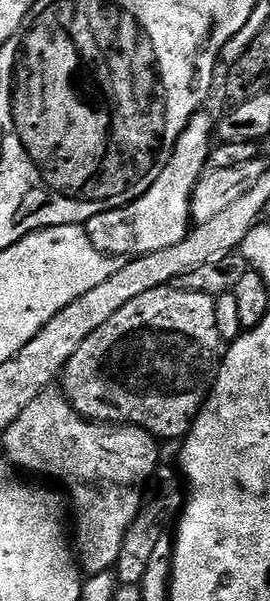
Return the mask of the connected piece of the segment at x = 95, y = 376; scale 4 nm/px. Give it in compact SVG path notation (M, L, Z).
M162 285L153 291L145 291L145 295L137 295L137 299L133 299L133 303L125 303L125 307L121 307L121 311L117 311L117 315L113 315L113 319L101 323L101 327L97 327L97 331L93 331L93 335L89 335L89 339L85 339L85 343L81 343L81 347L77 347L77 351L63 368L61 391L79 415L89 421L113 425L136 425L138 429L144 429L146 433L150 433L156 439L164 437L167 441L176 440L175 442L178 442L186 437L187 432L191 429L191 424L195 422L195 416L199 414L199 410L210 397L211 388L215 386L215 380L219 374L219 368L223 365L224 352L225 342L217 331L215 298L197 291L181 291L171 285Z

